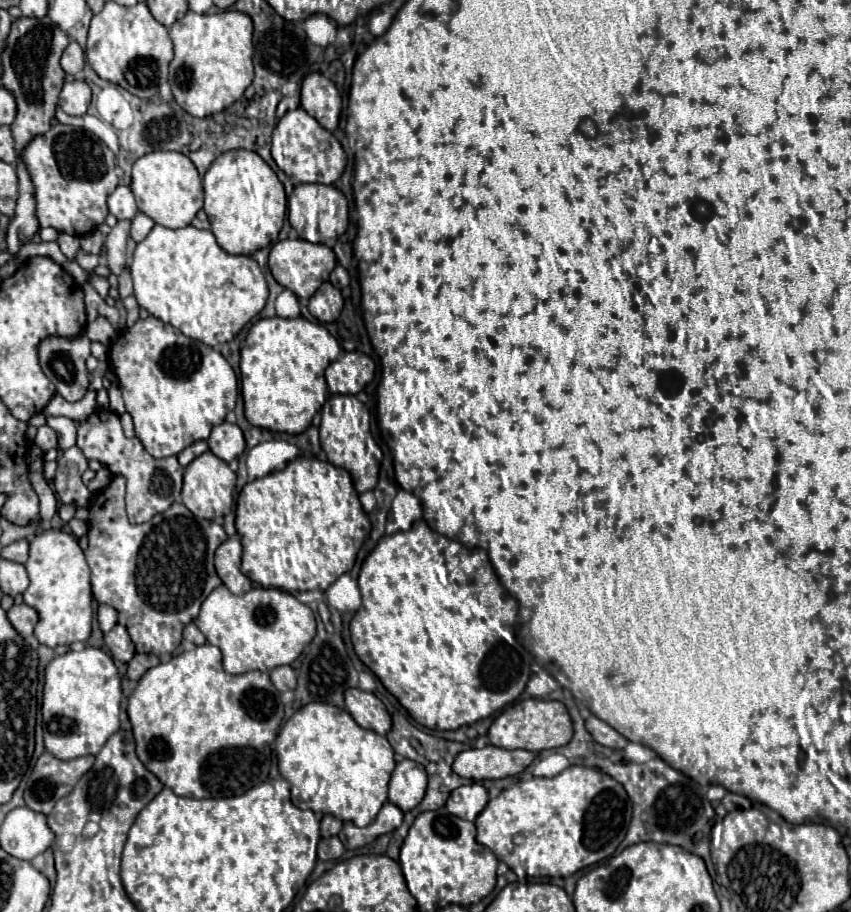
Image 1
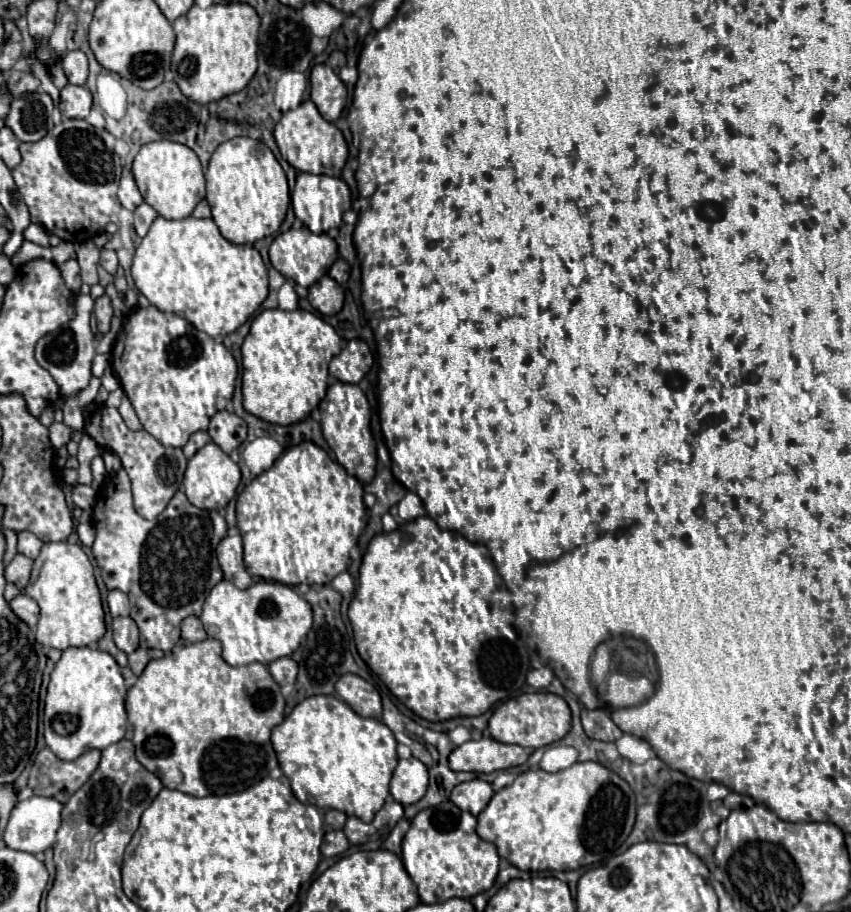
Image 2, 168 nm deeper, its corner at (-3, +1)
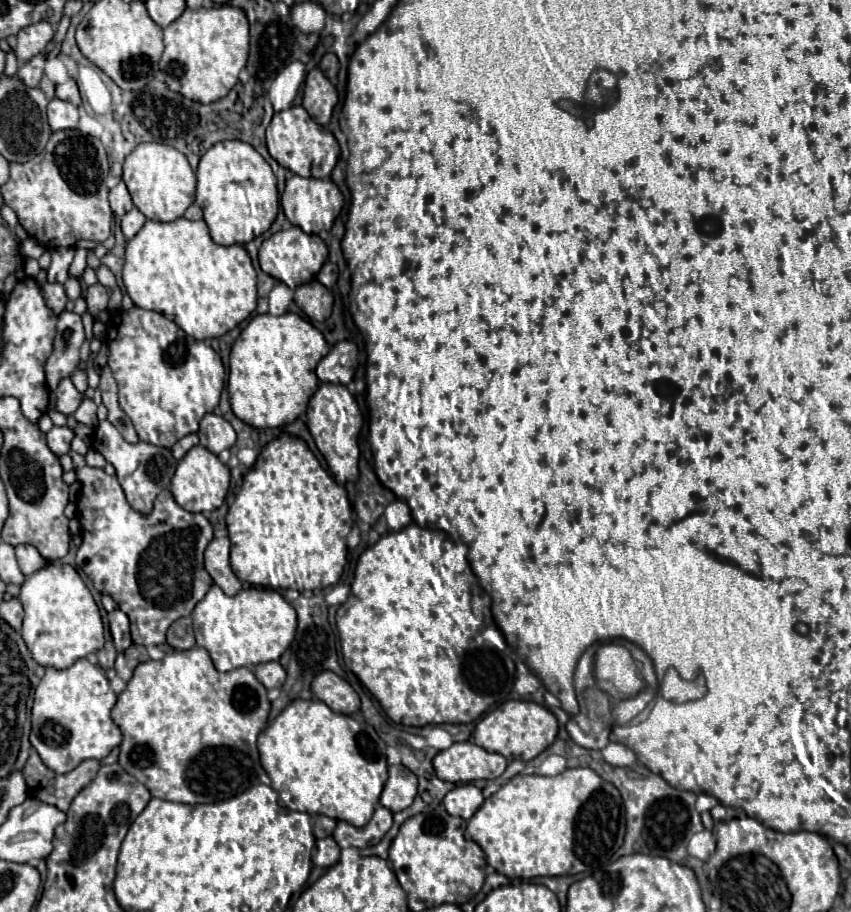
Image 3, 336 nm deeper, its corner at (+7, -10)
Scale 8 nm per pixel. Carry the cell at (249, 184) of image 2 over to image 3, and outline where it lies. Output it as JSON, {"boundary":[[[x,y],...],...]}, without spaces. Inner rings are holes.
{"boundary":[[[240,140],[216,142],[200,158],[196,176],[196,204],[204,210],[204,222],[216,244],[248,244],[272,226],[280,208],[276,176],[270,164],[250,144]]]}

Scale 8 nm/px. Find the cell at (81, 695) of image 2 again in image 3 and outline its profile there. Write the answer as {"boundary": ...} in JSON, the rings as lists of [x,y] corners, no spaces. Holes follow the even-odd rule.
{"boundary":[[[80,658],[66,670],[48,668],[34,690],[30,732],[30,742],[42,762],[50,770],[64,774],[74,770],[82,760],[106,758],[110,750],[122,742],[122,732],[110,718],[114,704],[116,694],[110,690],[104,670],[86,658]]]}

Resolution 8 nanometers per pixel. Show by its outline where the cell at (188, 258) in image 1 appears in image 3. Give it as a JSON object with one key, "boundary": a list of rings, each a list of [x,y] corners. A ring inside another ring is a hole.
{"boundary":[[[176,218],[172,222],[146,220],[140,232],[126,244],[126,264],[124,264],[124,286],[136,306],[144,310],[154,310],[164,314],[168,320],[176,322],[188,336],[196,340],[210,340],[226,334],[246,320],[258,302],[256,294],[256,270],[242,244],[220,246],[216,244],[204,220]]]}

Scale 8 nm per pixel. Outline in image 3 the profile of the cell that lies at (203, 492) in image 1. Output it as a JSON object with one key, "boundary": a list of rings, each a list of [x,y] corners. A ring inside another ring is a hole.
{"boundary":[[[198,444],[178,462],[178,468],[170,482],[170,492],[174,494],[178,506],[188,512],[212,512],[222,506],[224,496],[228,492],[228,482],[230,482],[230,472],[226,464],[222,464],[216,454],[204,450],[204,446]]]}

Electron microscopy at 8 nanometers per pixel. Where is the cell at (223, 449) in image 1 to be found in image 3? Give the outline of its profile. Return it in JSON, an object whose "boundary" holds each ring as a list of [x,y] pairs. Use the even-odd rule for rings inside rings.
{"boundary":[[[212,412],[200,420],[198,438],[200,438],[200,444],[206,446],[210,452],[220,454],[222,450],[230,448],[236,442],[236,432],[230,426],[230,422],[226,422],[222,416]]]}

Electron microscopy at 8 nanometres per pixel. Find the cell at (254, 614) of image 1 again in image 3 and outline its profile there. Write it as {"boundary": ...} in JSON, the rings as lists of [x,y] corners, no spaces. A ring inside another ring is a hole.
{"boundary":[[[216,584],[196,604],[192,612],[194,634],[198,646],[206,648],[214,666],[228,672],[240,666],[254,668],[262,662],[272,662],[290,646],[296,632],[296,610],[284,596],[270,588],[246,588],[236,596],[226,596]]]}

